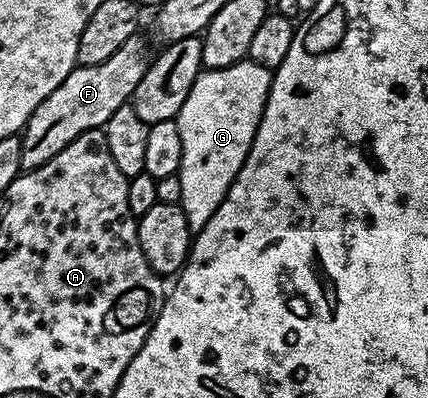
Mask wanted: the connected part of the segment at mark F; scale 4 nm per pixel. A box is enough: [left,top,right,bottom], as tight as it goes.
[20,35,150,170]

